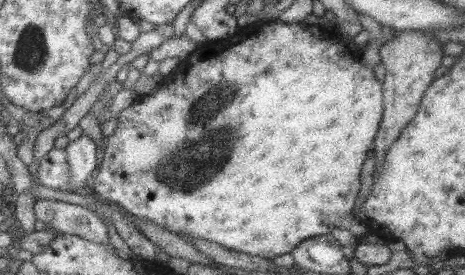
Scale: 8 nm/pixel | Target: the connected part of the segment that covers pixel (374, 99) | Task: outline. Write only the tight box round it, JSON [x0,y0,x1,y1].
[93,19,384,258]

